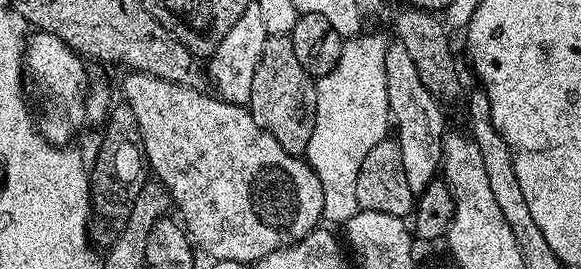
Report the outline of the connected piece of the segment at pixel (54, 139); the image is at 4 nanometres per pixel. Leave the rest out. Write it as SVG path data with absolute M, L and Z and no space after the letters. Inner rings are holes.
M36 30L34 34L25 43L25 71L28 76L31 74L32 81L41 90L47 91L47 116L43 119L43 127L41 123L41 134L48 143L55 145L63 141L59 139L65 138L71 126L81 119L89 82L81 63L83 61L76 52L47 31Z

